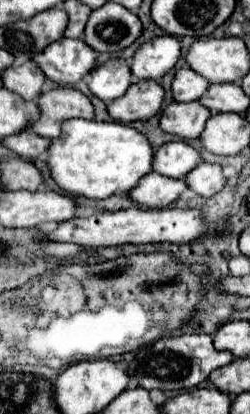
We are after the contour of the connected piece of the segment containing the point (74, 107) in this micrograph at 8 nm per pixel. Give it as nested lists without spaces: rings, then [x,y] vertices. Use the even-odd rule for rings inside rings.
[[[57,87],[41,93],[41,97],[37,99],[37,105],[41,109],[41,117],[37,123],[31,125],[31,129],[37,135],[49,137],[49,139],[57,139],[61,135],[61,125],[67,119],[95,117],[95,109],[89,97],[71,87]]]

